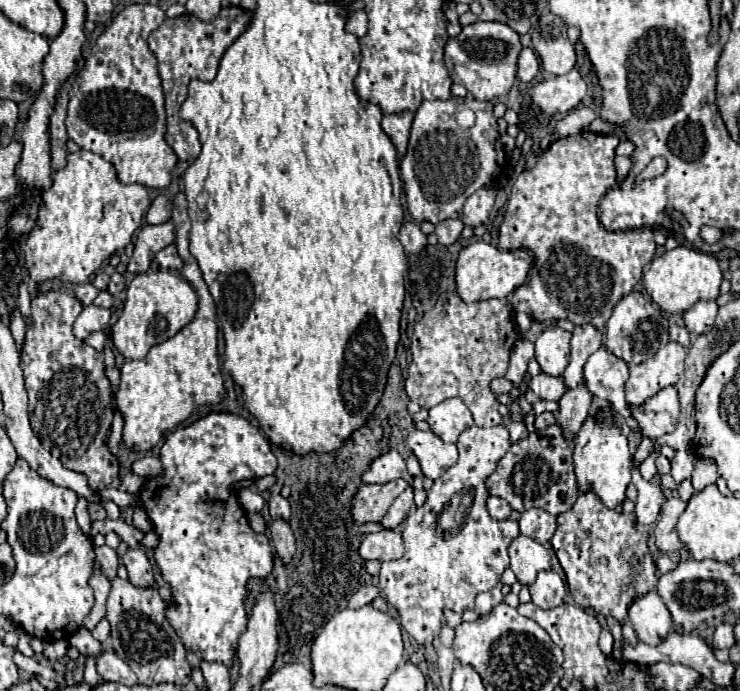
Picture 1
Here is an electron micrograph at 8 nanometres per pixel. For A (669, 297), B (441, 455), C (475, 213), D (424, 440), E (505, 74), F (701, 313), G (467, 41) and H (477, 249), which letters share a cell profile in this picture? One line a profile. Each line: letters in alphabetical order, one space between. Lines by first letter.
A
B D
C
E G
F
H

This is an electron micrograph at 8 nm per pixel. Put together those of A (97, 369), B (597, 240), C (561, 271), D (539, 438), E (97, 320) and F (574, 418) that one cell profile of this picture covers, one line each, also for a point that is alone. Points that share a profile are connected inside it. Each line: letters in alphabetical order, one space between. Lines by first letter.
A
B C
D
E
F

